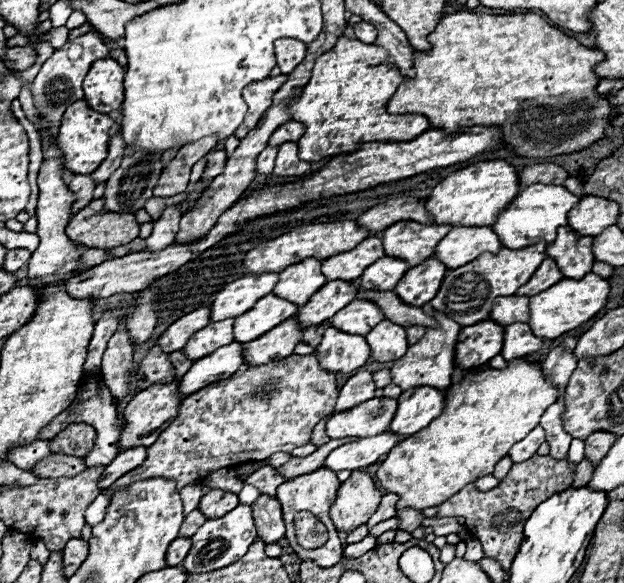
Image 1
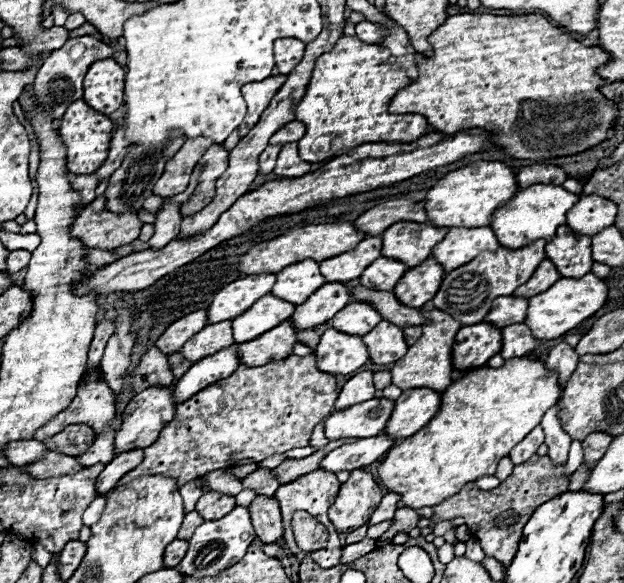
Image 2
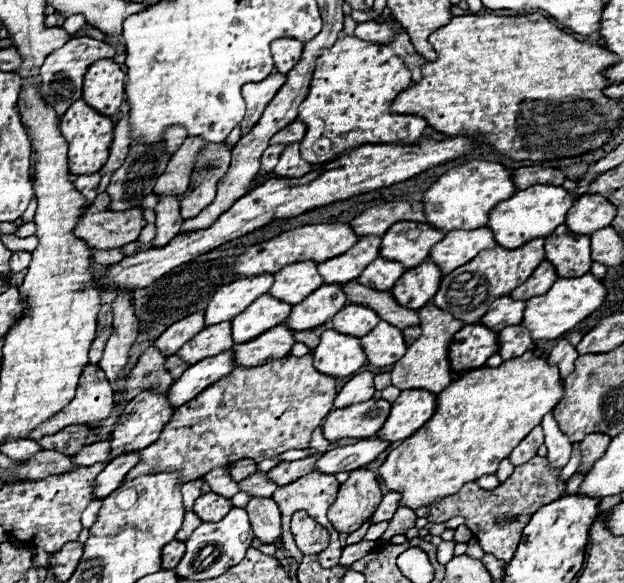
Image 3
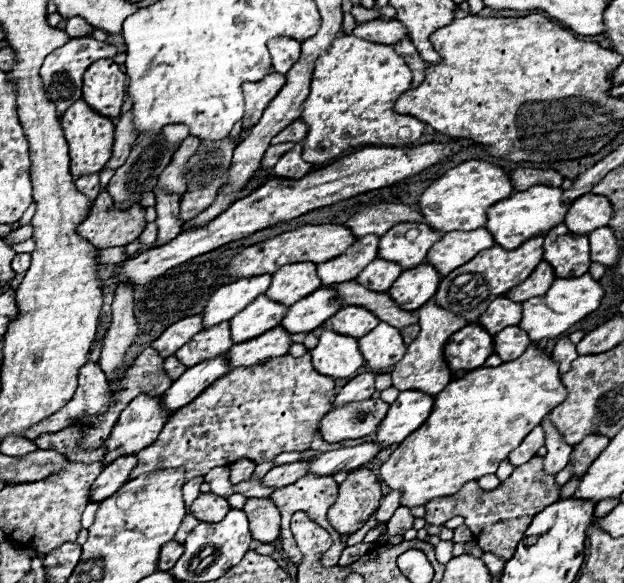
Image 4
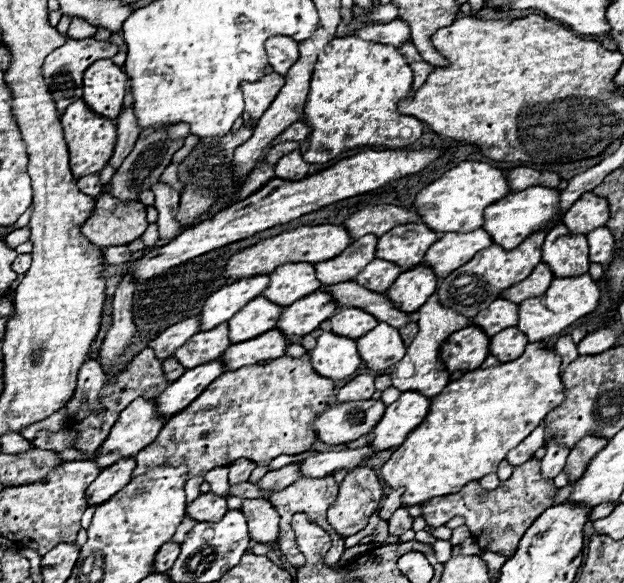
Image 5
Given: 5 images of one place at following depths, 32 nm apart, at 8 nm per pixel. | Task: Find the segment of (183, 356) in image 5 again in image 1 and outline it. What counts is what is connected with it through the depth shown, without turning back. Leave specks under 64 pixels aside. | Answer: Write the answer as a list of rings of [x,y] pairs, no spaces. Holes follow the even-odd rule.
[[[234,318],[210,322],[206,328],[192,334],[188,344],[184,346],[184,354],[196,360],[196,358],[204,358],[204,354],[212,354],[212,350],[226,346],[228,342],[234,342],[232,326],[234,326]]]

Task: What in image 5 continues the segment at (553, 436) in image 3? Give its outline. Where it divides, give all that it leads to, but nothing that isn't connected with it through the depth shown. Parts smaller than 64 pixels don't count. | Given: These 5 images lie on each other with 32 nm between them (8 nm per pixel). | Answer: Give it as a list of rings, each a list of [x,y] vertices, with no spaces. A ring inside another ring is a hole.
[[[550,440],[546,448],[548,448],[548,452],[546,452],[546,456],[542,458],[542,474],[544,474],[546,478],[554,478],[558,472],[564,470],[566,458],[568,458],[568,454],[570,454],[570,448],[564,446],[564,444],[556,444],[554,440]]]

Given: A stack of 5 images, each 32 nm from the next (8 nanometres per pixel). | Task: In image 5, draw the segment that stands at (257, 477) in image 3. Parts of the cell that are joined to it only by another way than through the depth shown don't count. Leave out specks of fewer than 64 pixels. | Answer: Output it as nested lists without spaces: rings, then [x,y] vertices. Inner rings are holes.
[[[240,482],[240,484],[232,484],[230,494],[242,496],[242,498],[264,498],[266,490],[258,488],[258,484],[252,484],[252,482]]]

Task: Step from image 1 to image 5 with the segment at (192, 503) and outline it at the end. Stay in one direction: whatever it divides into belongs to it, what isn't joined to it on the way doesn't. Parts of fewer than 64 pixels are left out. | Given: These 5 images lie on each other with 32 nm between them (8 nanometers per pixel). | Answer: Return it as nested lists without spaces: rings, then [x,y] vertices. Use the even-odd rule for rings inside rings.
[[[196,476],[196,478],[192,478],[192,480],[186,482],[184,492],[186,492],[186,502],[188,502],[188,504],[194,502],[194,500],[200,496],[200,484],[202,484],[202,482],[204,482],[202,476]]]

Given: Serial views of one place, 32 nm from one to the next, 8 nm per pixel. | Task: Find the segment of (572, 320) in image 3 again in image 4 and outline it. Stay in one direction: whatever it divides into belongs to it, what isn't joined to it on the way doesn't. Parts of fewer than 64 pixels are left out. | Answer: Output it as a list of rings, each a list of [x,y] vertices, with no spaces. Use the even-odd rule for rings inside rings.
[[[584,274],[580,278],[556,278],[544,296],[536,296],[524,302],[524,322],[520,322],[520,328],[528,332],[532,342],[538,342],[542,338],[558,338],[576,322],[592,314],[600,306],[602,296],[604,288],[590,274]]]

